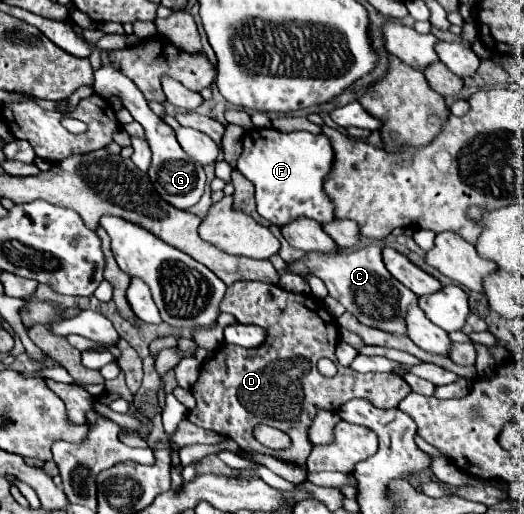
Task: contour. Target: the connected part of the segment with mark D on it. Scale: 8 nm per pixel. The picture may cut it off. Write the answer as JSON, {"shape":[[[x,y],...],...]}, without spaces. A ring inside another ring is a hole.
{"shape":[[[238,281],[226,289],[220,313],[230,313],[240,323],[260,325],[268,333],[268,341],[258,349],[224,343],[208,361],[204,361],[198,381],[190,387],[196,397],[196,407],[188,411],[188,421],[234,439],[242,449],[254,449],[306,467],[306,459],[312,451],[308,427],[320,409],[336,411],[350,399],[370,399],[376,407],[392,409],[412,391],[410,385],[394,373],[358,373],[338,365],[336,377],[322,377],[316,363],[326,355],[336,361],[334,349],[338,325],[324,309],[324,303],[312,295],[288,293],[278,285],[258,281]],[[310,305],[316,307],[316,311],[308,309]],[[256,425],[284,431],[292,441],[290,447],[282,451],[264,447],[254,437]]]}

